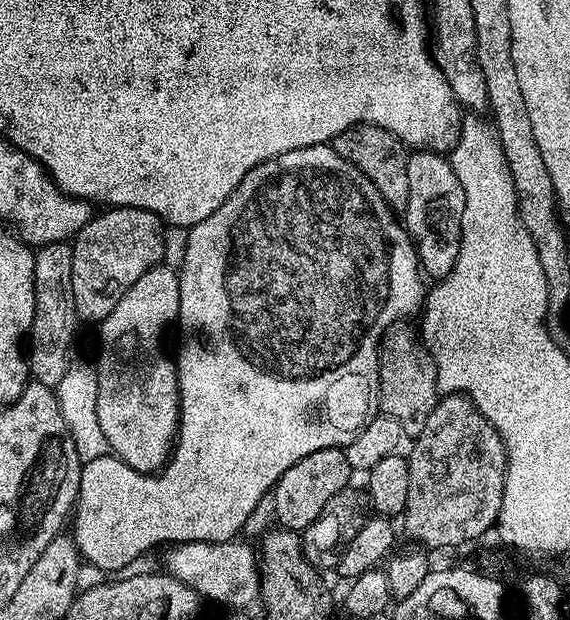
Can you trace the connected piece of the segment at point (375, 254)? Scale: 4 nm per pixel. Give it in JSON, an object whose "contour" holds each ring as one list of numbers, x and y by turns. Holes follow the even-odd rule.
{"contour":[[330,143,314,144,313,146,305,146,301,150,289,150,285,154,277,154,273,158,269,158,265,162,261,162,257,166,253,166,249,170,249,174,245,174,245,178,241,178,239,185,233,190,233,194,229,194,229,198,225,198,225,202,221,202,221,206,217,206,217,210,213,210,213,214,209,214,209,218,205,218,201,222,197,222,189,230,188,245,185,246,185,254,183,265,178,269,179,285,181,286,181,306,179,307,179,318,177,321,177,332,183,337,179,340,179,356,174,357,175,373,177,374,177,382,179,383,179,426,177,429,177,439,173,445,173,451,166,464,159,469,158,472,146,477,147,484,143,484,145,480,144,473,134,472,131,468,124,467,123,472,115,472,115,464,117,460,114,455,108,454,101,458,93,458,86,461,79,469,79,499,73,509,73,521,75,520,75,532,73,531,73,539,79,547,79,555,86,563,97,567,106,574,115,574,123,570,127,564,133,562,141,556,142,548,151,548,154,544,166,545,168,542,178,542,180,544,188,544,189,542,209,542,216,544,217,542,225,542,226,540,236,539,243,532,245,522,249,518,249,514,253,514,257,502,261,502,261,498,268,495,274,489,275,483,281,478,281,474,285,474,285,470,289,470,289,466,293,466,293,462,301,462,301,458,305,458,305,454,313,454,313,450,325,450,326,448,343,448,349,442,353,442,353,438,357,438,357,434,361,434,361,430,365,430,365,426,370,422,373,413,377,408,376,392,379,389,379,349,380,340,383,332,395,320,401,320,410,317,410,312,418,313,421,305,425,300,425,284,423,288,424,277,421,275,419,266,419,255,415,253,415,244,411,241,407,234,407,229,402,223,395,221,396,213,387,205,385,198,377,190,377,186,373,186,373,182,369,182,369,178,365,178,365,174,361,174,361,170,357,170,357,166,347,164,345,158,341,158,331,148],[127,500,131,500,131,512,135,516,139,516,144,512,151,519,151,525,148,528,139,528,135,532,135,537,127,544]]}

